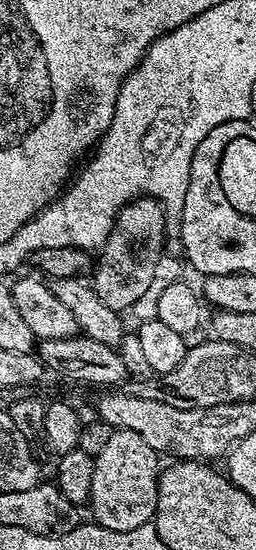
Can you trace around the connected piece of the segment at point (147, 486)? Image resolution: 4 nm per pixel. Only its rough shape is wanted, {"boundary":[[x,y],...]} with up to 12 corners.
{"boundary":[[115,429],[88,509],[112,532],[154,521],[160,455]]}

